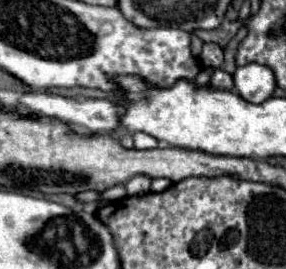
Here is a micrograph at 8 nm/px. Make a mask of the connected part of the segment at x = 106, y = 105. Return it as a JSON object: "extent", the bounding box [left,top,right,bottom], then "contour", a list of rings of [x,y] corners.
{"extent":[18,91,124,133],"contour":[[[46,91],[24,93],[18,103],[28,111],[62,119],[74,127],[82,127],[92,133],[114,131],[116,127],[120,127],[120,117],[124,115],[124,107],[118,107],[112,101],[72,99]]]}

